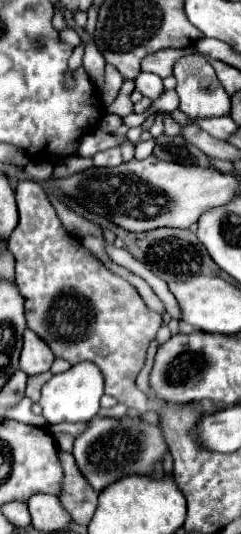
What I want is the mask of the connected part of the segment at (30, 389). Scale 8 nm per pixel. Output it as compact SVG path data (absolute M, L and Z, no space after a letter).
M44 372L44 374L38 374L38 376L30 376L28 378L28 384L26 384L26 396L32 400L32 402L38 402L40 400L40 390L42 386L52 378L52 372Z

